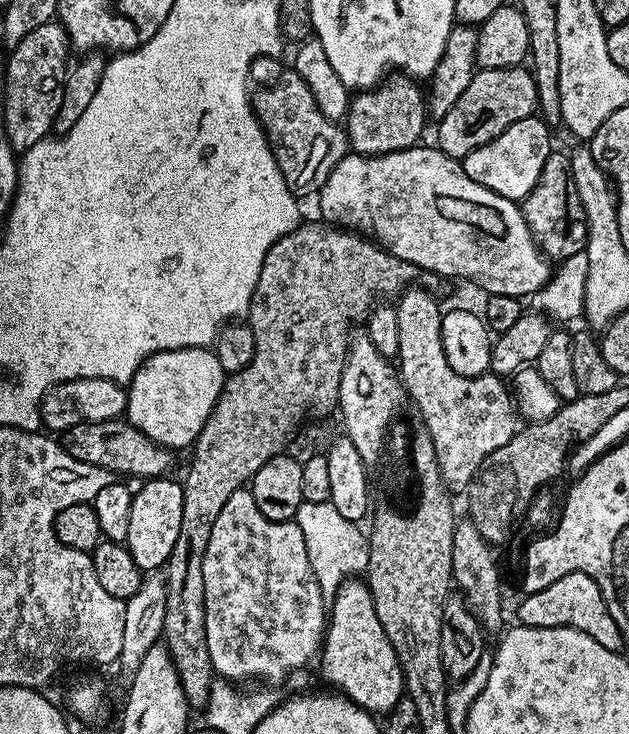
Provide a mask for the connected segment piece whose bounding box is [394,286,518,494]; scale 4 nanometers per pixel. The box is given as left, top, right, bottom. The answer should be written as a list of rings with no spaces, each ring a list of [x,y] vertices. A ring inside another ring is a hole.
[[[413,286],[401,292],[394,307],[398,314],[398,371],[404,382],[407,399],[416,403],[420,411],[419,419],[430,430],[430,438],[434,438],[434,454],[438,458],[438,470],[442,474],[444,485],[449,493],[467,493],[471,489],[480,467],[498,450],[498,446],[506,446],[510,438],[518,431],[518,413],[513,401],[513,393],[509,385],[495,374],[482,376],[463,376],[450,370],[450,362],[446,362],[446,354],[442,350],[442,308],[436,305],[431,291],[420,286]]]

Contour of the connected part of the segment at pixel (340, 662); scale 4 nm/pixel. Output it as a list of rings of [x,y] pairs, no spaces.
[[[347,579],[330,601],[319,660],[320,672],[328,683],[325,685],[347,696],[367,712],[392,712],[399,706],[400,699],[405,699],[404,675],[398,654],[394,654],[386,630],[382,630],[382,622],[378,622],[372,595],[363,579]]]

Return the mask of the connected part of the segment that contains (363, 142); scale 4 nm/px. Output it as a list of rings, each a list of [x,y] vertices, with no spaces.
[[[392,74],[375,88],[360,90],[351,97],[346,115],[346,131],[351,151],[357,156],[385,156],[417,147],[426,121],[426,96],[416,89],[417,81]]]

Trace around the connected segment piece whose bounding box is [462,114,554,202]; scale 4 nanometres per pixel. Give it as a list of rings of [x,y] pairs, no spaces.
[[[539,115],[522,118],[522,122],[514,122],[514,126],[502,130],[502,134],[486,142],[486,146],[478,146],[478,150],[463,157],[466,174],[474,178],[478,186],[486,186],[486,190],[494,190],[494,194],[502,194],[502,198],[523,202],[530,190],[534,190],[542,166],[546,166],[546,158],[554,151],[552,132],[553,129]]]

